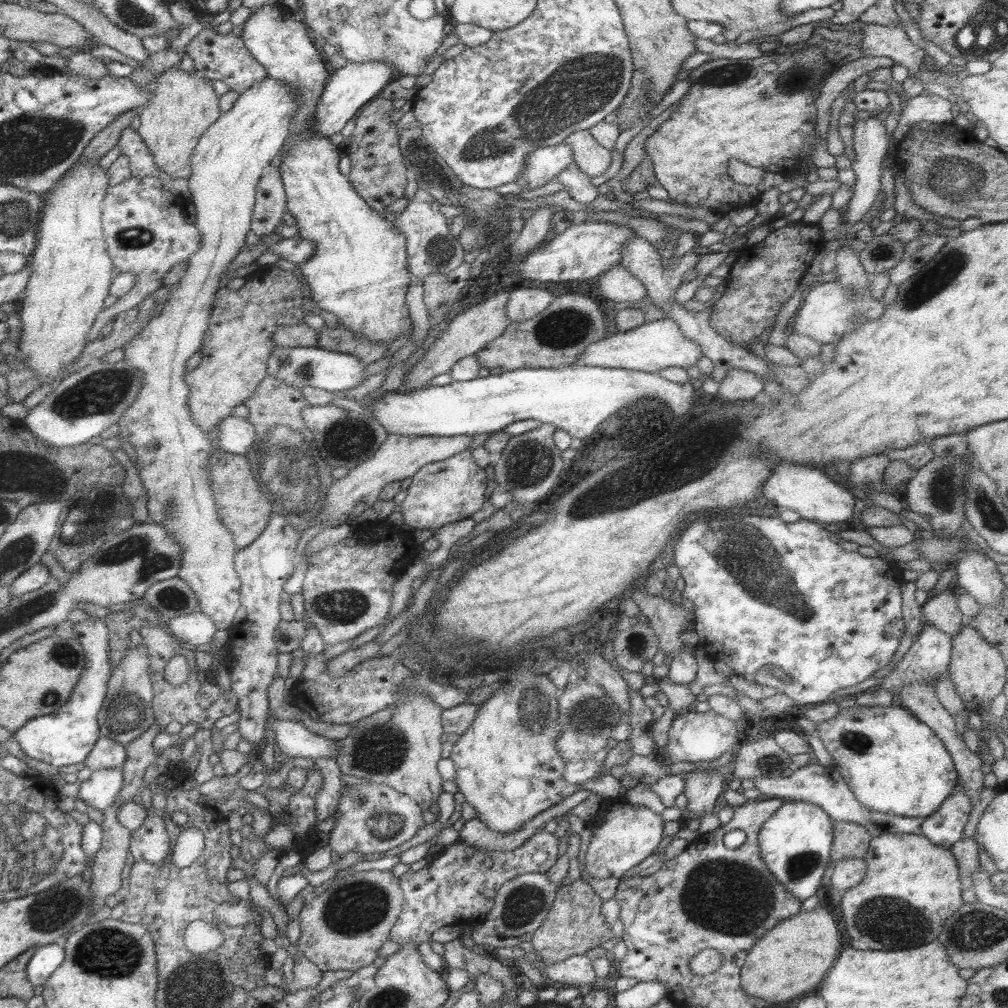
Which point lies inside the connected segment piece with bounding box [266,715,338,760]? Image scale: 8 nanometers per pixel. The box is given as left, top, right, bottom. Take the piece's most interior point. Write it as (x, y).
(294, 740)

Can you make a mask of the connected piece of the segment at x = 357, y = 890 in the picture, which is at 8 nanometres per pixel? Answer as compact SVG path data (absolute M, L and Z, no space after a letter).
M372 869L348 874L335 881L319 896L307 900L301 910L299 920L301 936L298 938L299 950L322 972L355 971L372 965L381 955L383 944L389 940L394 923L398 920L404 904L404 895L399 878L391 870Z

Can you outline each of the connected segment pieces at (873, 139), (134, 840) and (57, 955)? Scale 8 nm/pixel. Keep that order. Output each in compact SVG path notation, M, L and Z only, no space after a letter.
M879 115L877 117L870 117L867 120L859 119L853 127L852 138L855 159L851 162L851 169L854 170L856 179L853 186L852 199L849 201L850 206L843 210L844 220L850 226L862 221L882 190L880 187L882 164L883 158L890 154L888 152L890 136L886 132L885 122L878 119L878 117Z
M149 812L142 826L131 832L129 851L135 860L145 860L152 864L167 859L172 851L172 842L163 818L155 812Z
M62 940L45 944L32 955L27 967L27 979L36 987L42 986L65 959L65 945Z

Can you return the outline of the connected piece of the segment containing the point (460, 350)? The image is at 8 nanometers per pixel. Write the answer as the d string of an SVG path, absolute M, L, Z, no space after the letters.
M509 291L498 292L496 295L489 297L470 309L466 309L466 311L462 311L454 317L448 324L448 327L442 332L442 336L434 340L430 350L416 362L416 365L412 366L410 372L404 375L406 390L409 392L420 389L426 382L430 382L434 376L446 374L456 362L466 356L476 355L492 340L498 338L510 324L510 320L505 313Z

